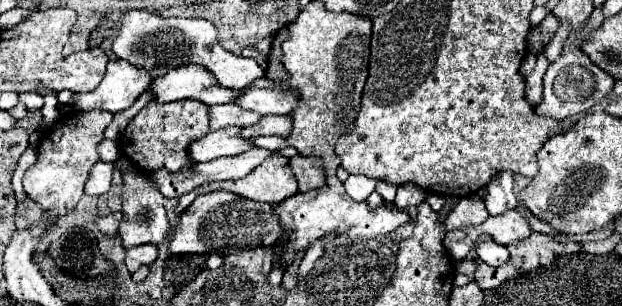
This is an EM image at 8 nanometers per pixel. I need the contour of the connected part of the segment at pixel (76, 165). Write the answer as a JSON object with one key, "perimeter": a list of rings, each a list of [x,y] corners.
{"perimeter":[[[106,110],[76,112],[60,118],[52,130],[44,130],[38,146],[38,162],[24,174],[24,190],[44,210],[56,216],[64,216],[84,194],[84,184],[94,162],[98,162],[96,146],[104,138],[104,128],[110,124],[112,114]]]}

